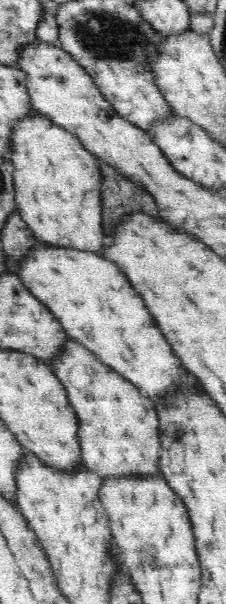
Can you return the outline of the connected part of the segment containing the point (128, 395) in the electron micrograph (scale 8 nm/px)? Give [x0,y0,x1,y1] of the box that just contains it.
[51,339,162,481]

